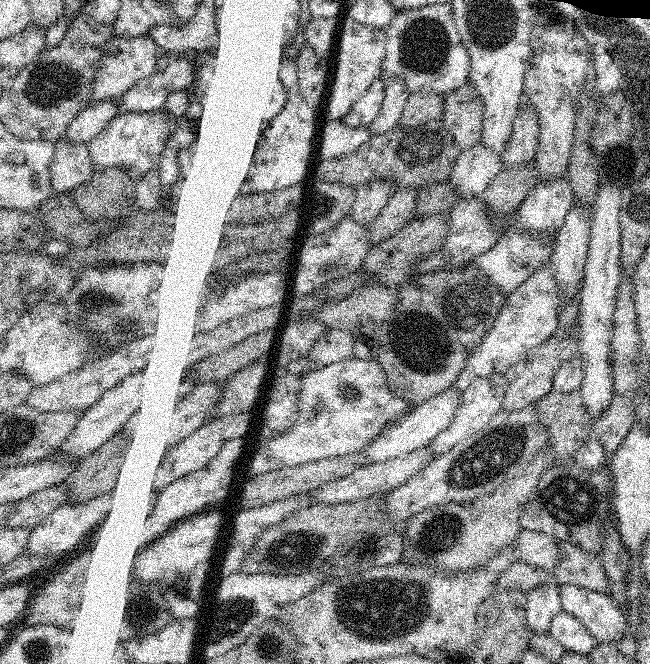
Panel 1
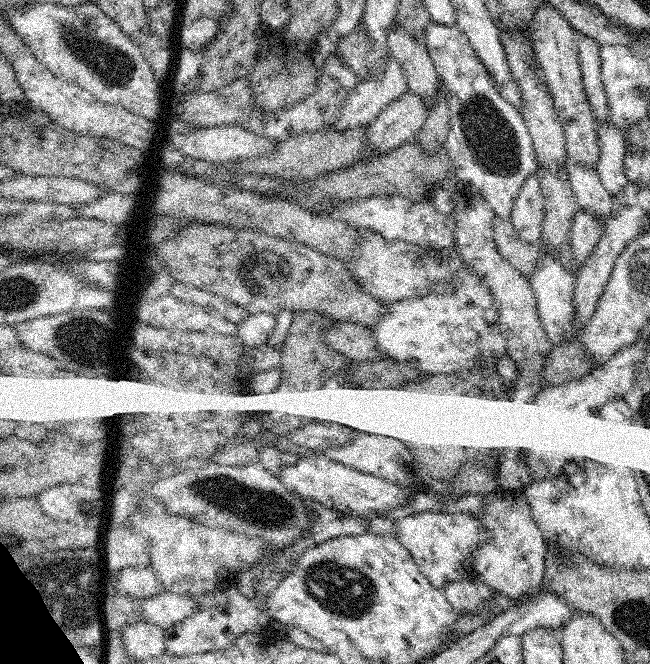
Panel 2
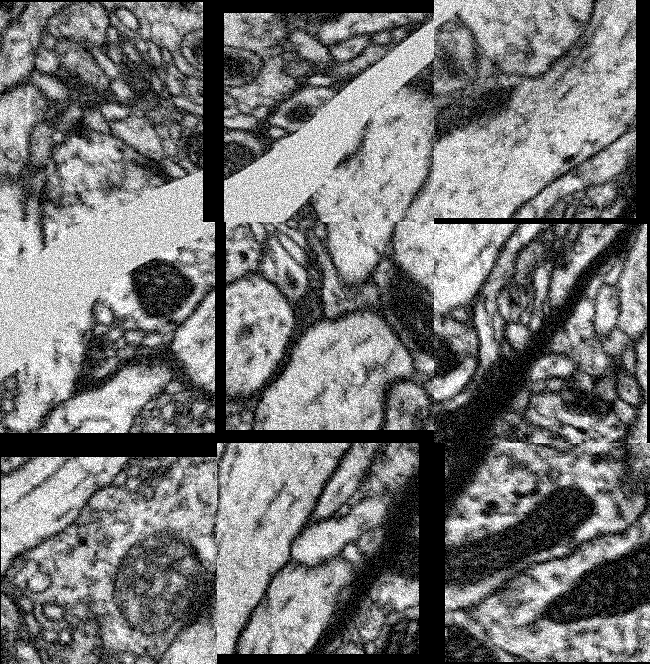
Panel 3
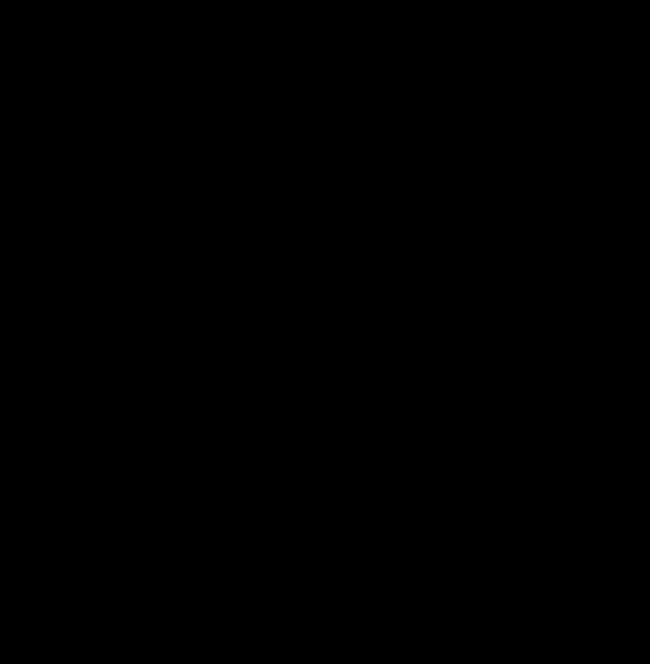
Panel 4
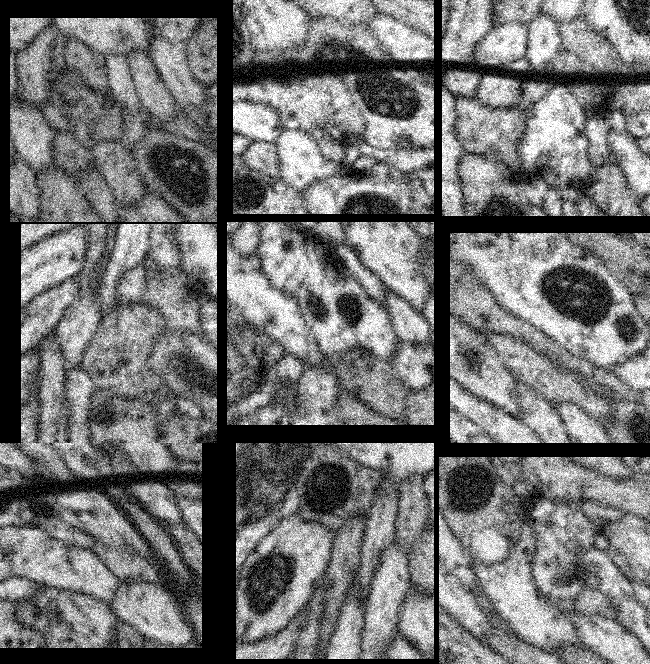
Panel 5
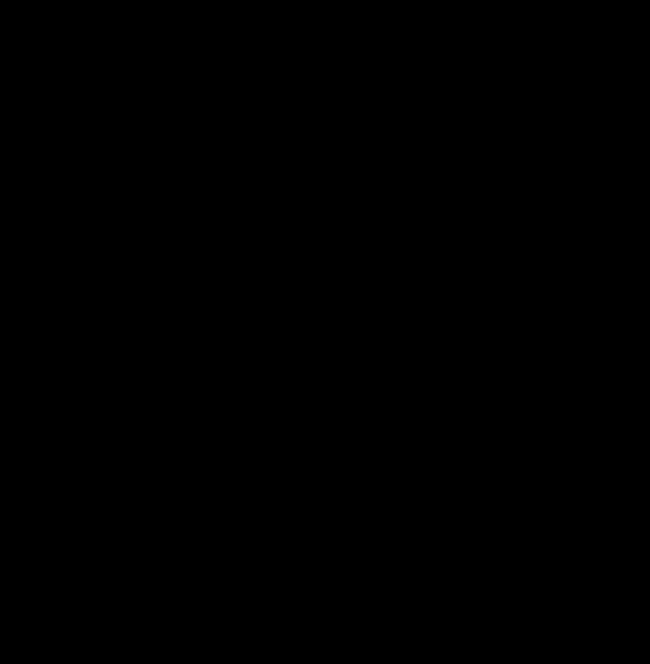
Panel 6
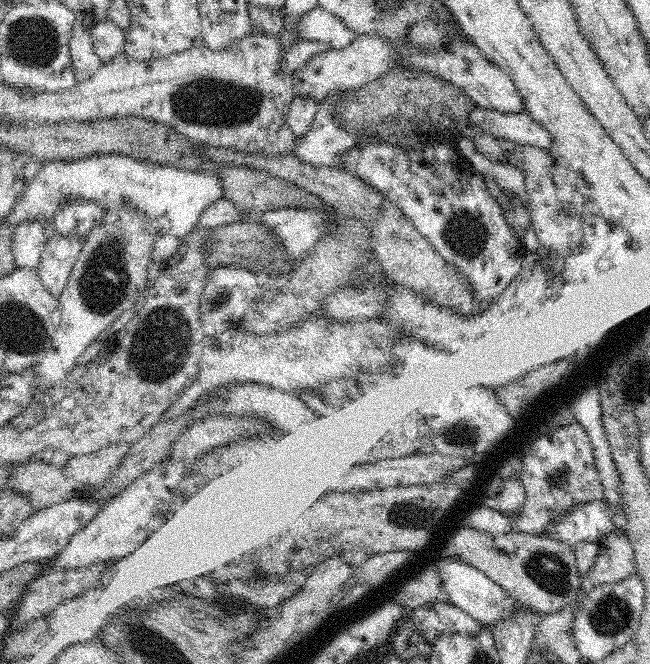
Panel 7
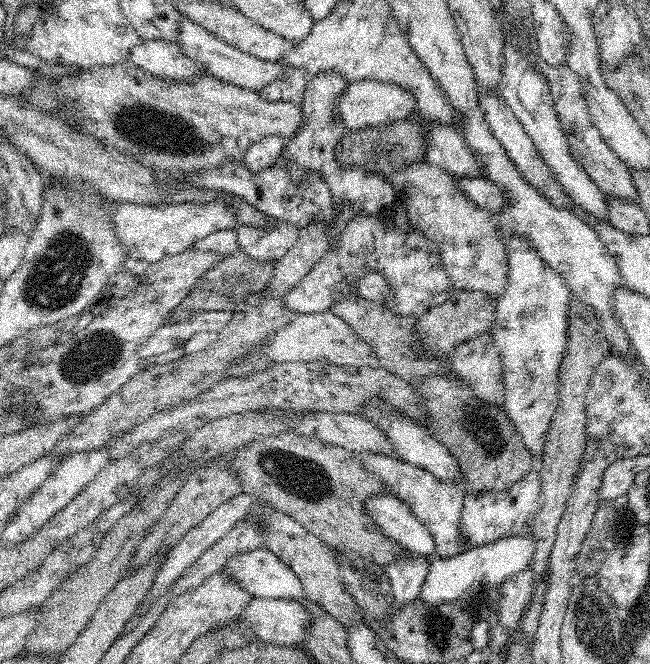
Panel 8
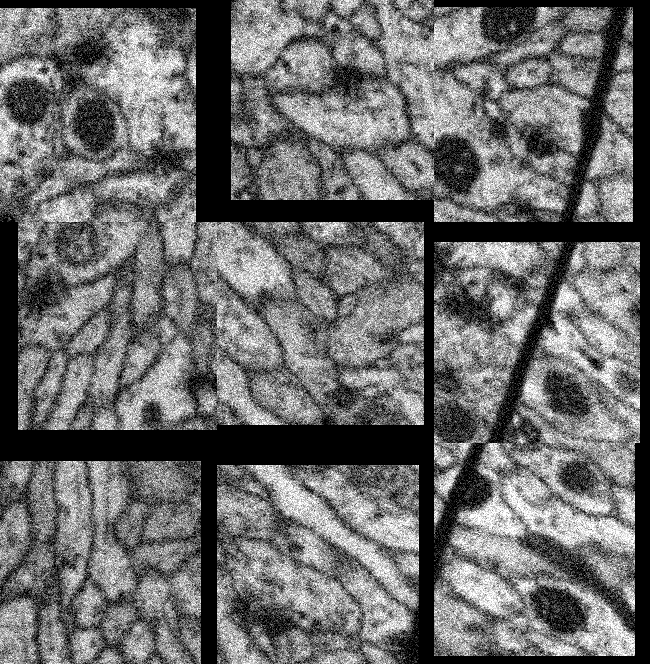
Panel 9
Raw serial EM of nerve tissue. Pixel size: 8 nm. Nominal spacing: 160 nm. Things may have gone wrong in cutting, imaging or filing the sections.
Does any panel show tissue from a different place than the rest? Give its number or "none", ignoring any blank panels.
3

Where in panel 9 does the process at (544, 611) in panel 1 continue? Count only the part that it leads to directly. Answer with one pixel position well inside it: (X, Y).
(147, 410)

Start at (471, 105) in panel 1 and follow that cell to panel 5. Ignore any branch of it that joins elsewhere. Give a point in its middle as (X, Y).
(37, 68)

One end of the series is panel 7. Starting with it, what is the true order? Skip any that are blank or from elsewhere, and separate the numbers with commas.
7, 8, 2, 9, 5, 1

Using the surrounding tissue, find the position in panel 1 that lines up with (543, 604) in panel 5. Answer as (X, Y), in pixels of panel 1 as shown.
(330, 441)

